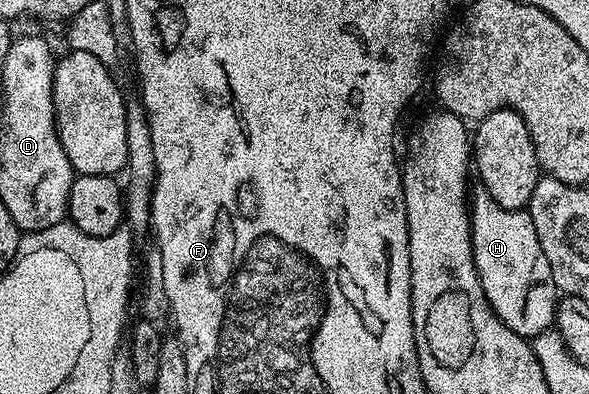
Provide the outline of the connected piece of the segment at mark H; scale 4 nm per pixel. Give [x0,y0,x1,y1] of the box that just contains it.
[469,191,557,338]

